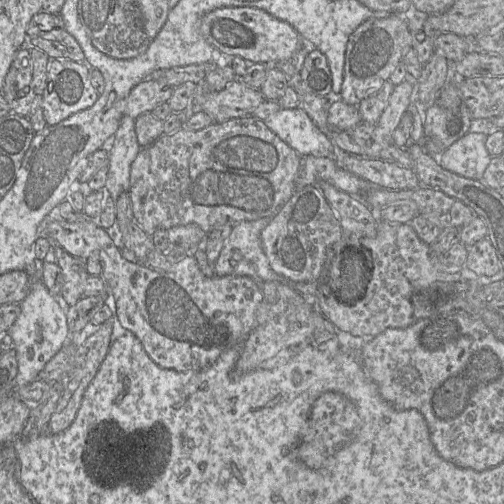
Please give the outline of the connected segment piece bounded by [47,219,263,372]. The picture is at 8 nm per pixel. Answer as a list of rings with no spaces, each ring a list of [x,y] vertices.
[[[92,219],[79,222],[53,220],[47,226],[47,234],[72,256],[94,259],[101,264],[101,277],[109,293],[102,297],[112,302],[117,321],[139,341],[148,358],[158,367],[182,372],[206,370],[227,351],[239,349],[258,324],[258,310],[260,313],[263,300],[262,281],[239,275],[209,278],[201,272],[193,256],[182,258],[168,271],[154,271],[143,263],[131,263],[122,256],[113,227],[104,229]]]

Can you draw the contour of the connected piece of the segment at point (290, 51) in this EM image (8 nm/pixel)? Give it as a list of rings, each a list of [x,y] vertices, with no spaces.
[[[225,7],[202,16],[200,32],[214,48],[228,56],[239,56],[251,63],[266,64],[290,59],[302,45],[299,33],[287,22],[250,7]]]

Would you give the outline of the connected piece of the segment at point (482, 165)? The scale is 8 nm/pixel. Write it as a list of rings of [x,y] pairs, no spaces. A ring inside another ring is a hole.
[[[468,132],[438,156],[439,164],[459,176],[482,180],[492,158],[486,148],[488,134]]]

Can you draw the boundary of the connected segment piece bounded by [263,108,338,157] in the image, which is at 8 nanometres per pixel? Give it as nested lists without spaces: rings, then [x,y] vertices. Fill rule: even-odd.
[[[301,108],[280,109],[263,121],[300,156],[333,157],[338,151]]]

